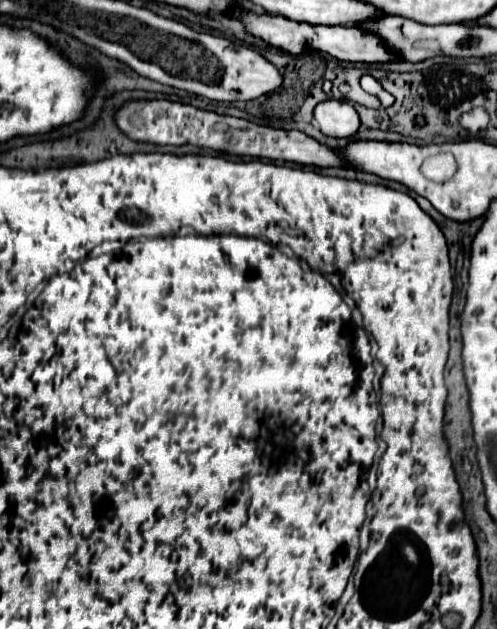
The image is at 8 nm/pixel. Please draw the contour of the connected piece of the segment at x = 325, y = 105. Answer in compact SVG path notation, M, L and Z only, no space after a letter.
M328 98L318 102L314 108L314 118L322 134L334 138L350 138L360 128L358 112L346 100Z

